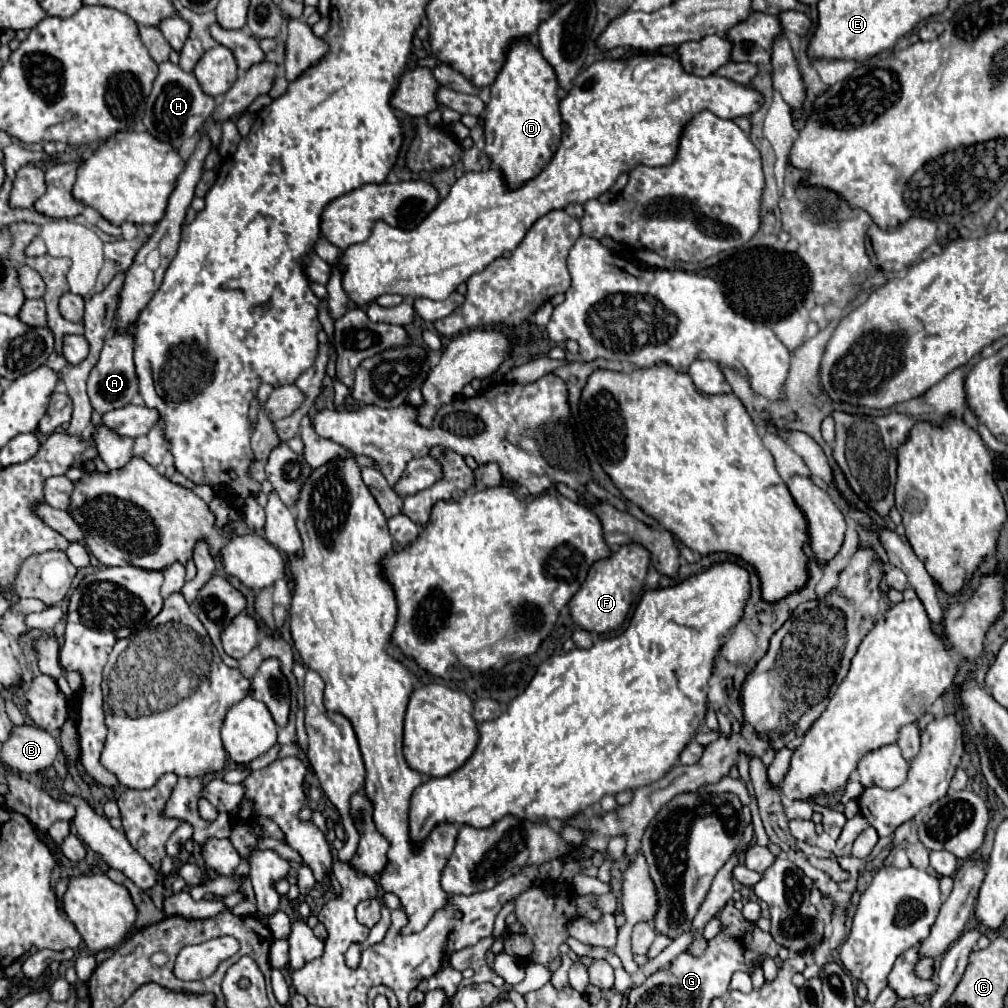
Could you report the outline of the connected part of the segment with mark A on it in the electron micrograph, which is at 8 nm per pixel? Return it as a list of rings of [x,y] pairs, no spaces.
[[[132,333],[112,335],[110,339],[104,341],[100,361],[90,371],[90,379],[88,379],[88,397],[98,415],[126,407],[132,401],[132,397],[138,393],[138,379],[136,379],[134,361],[132,361],[132,347],[134,347]]]

